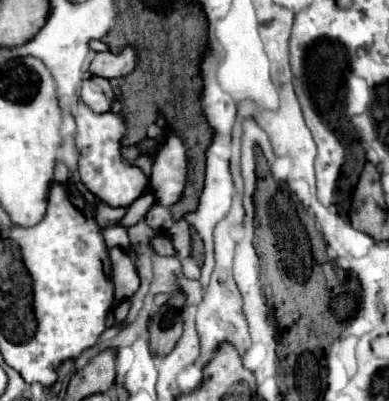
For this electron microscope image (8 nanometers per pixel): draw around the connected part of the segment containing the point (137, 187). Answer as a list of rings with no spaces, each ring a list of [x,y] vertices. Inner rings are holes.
[[[80,103],[76,125],[76,145],[80,151],[78,173],[84,187],[92,195],[96,195],[96,199],[108,203],[110,207],[128,207],[136,197],[140,197],[148,189],[148,177],[142,173],[140,167],[128,165],[128,161],[122,157],[122,137],[126,133],[124,117],[114,111],[98,115],[84,103]]]

